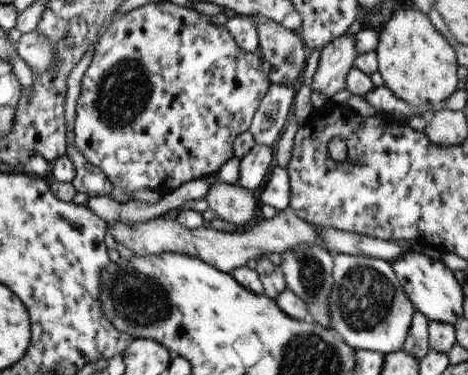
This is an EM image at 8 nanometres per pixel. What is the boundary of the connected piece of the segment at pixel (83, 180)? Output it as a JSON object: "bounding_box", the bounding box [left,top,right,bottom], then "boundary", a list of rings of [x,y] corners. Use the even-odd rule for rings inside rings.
{"bounding_box":[66,141,113,197],"boundary":[[[74,141],[67,143],[67,149],[66,153],[76,169],[75,179],[72,181],[76,192],[86,193],[90,197],[110,197],[113,185],[107,180],[107,176],[87,161],[87,158],[74,146]]]}

